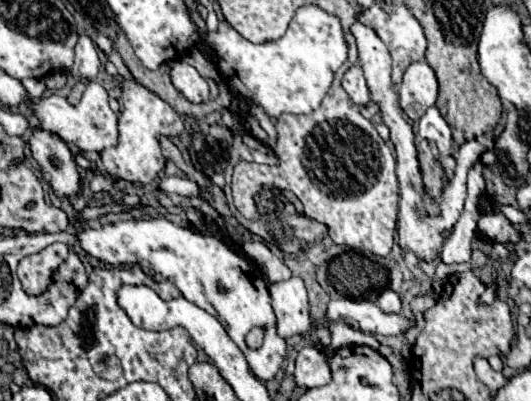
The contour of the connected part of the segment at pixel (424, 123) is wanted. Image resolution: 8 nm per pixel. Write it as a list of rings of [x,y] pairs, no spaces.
[[[431,106],[419,120],[417,136],[429,140],[439,150],[439,162],[443,166],[443,182],[449,182],[455,172],[455,158],[453,158],[453,130],[447,120],[441,116],[437,106]]]

